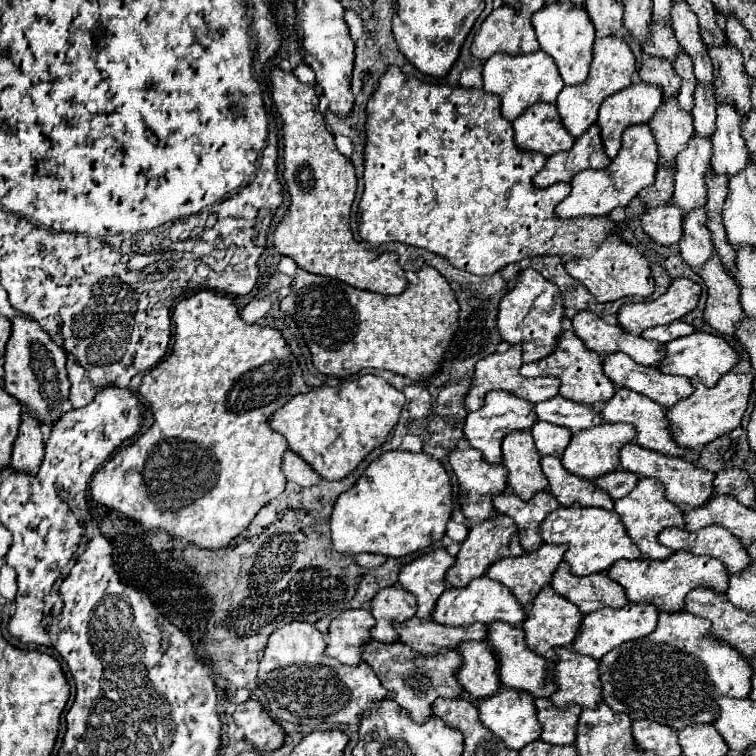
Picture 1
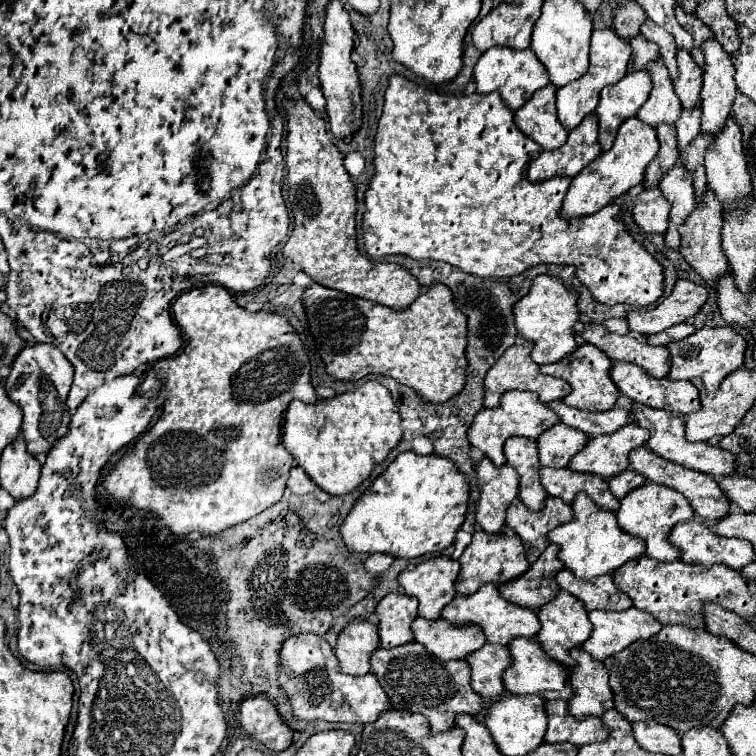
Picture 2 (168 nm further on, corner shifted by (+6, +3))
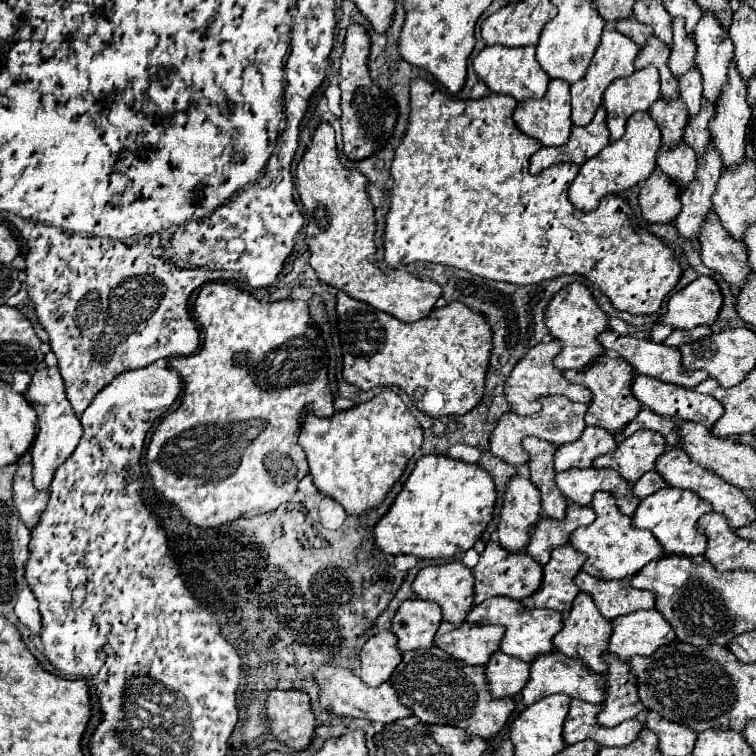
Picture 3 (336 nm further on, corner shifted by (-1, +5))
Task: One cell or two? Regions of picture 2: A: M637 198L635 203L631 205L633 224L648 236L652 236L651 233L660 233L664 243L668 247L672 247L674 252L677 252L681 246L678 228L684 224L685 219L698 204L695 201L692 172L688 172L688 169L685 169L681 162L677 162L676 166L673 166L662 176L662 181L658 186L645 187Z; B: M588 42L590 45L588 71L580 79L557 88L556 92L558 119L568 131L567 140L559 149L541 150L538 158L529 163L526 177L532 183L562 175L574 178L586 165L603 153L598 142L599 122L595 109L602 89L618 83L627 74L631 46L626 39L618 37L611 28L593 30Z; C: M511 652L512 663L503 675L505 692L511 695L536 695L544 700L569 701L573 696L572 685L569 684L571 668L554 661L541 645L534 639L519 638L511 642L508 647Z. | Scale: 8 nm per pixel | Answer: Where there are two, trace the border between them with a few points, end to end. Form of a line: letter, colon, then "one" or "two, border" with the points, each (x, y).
A: two, border (656, 186), (670, 205), (667, 228), (663, 236)
B: two, border (594, 112), (588, 114), (568, 132)
C: one

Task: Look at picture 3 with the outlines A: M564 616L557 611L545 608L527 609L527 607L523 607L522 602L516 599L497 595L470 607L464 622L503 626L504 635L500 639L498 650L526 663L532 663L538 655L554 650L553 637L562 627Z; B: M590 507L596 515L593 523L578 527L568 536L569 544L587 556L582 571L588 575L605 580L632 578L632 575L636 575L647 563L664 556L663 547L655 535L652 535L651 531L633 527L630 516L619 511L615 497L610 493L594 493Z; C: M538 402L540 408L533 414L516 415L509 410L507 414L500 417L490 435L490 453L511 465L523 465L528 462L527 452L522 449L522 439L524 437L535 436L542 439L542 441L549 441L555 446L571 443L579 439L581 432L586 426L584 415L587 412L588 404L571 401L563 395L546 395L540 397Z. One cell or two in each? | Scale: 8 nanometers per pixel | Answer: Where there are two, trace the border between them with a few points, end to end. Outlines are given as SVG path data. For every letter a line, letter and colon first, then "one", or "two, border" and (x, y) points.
A: one
B: one
C: one

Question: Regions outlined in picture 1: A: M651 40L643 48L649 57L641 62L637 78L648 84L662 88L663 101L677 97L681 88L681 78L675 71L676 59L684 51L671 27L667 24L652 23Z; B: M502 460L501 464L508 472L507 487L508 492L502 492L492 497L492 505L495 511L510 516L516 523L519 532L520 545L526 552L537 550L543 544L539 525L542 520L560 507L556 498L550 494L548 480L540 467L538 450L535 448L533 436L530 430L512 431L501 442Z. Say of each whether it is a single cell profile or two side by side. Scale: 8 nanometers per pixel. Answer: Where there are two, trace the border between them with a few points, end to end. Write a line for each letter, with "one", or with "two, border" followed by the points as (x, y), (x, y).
A: two, border (649, 56), (652, 55), (666, 59), (672, 65)
B: two, border (509, 491), (523, 499), (527, 499), (536, 491), (546, 491)

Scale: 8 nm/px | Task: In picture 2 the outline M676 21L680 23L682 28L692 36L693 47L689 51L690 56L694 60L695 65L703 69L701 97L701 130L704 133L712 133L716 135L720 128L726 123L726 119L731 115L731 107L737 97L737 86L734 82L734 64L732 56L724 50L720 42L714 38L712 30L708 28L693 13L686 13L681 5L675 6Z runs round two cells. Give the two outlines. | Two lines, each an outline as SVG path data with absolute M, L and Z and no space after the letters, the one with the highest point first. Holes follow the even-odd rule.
M681 5L675 6L676 21L680 23L682 28L692 36L693 47L689 51L690 56L694 60L695 65L702 69L705 67L704 53L702 52L702 44L707 39L714 38L712 30L708 28L698 17L693 13L686 13Z
M715 38L707 39L702 44L702 52L704 53L705 67L702 74L701 97L701 130L704 133L712 133L716 135L720 128L726 123L726 119L731 115L731 107L737 97L737 86L734 82L734 64L732 56L724 50L720 42Z

